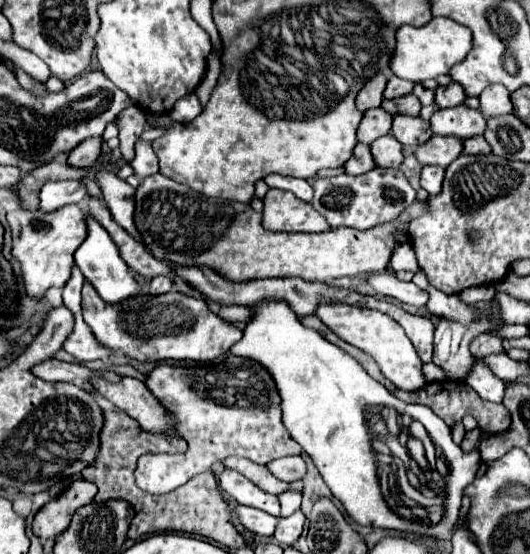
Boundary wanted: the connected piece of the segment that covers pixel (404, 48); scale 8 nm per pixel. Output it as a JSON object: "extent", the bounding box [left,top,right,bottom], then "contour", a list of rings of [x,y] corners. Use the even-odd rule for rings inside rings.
{"extent":[391,17,471,79],"contour":[[[433,17],[423,27],[403,25],[397,31],[397,47],[391,59],[391,71],[405,77],[429,77],[435,79],[439,75],[447,75],[455,63],[461,63],[471,51],[471,31],[465,25],[459,25],[445,17]]]}

